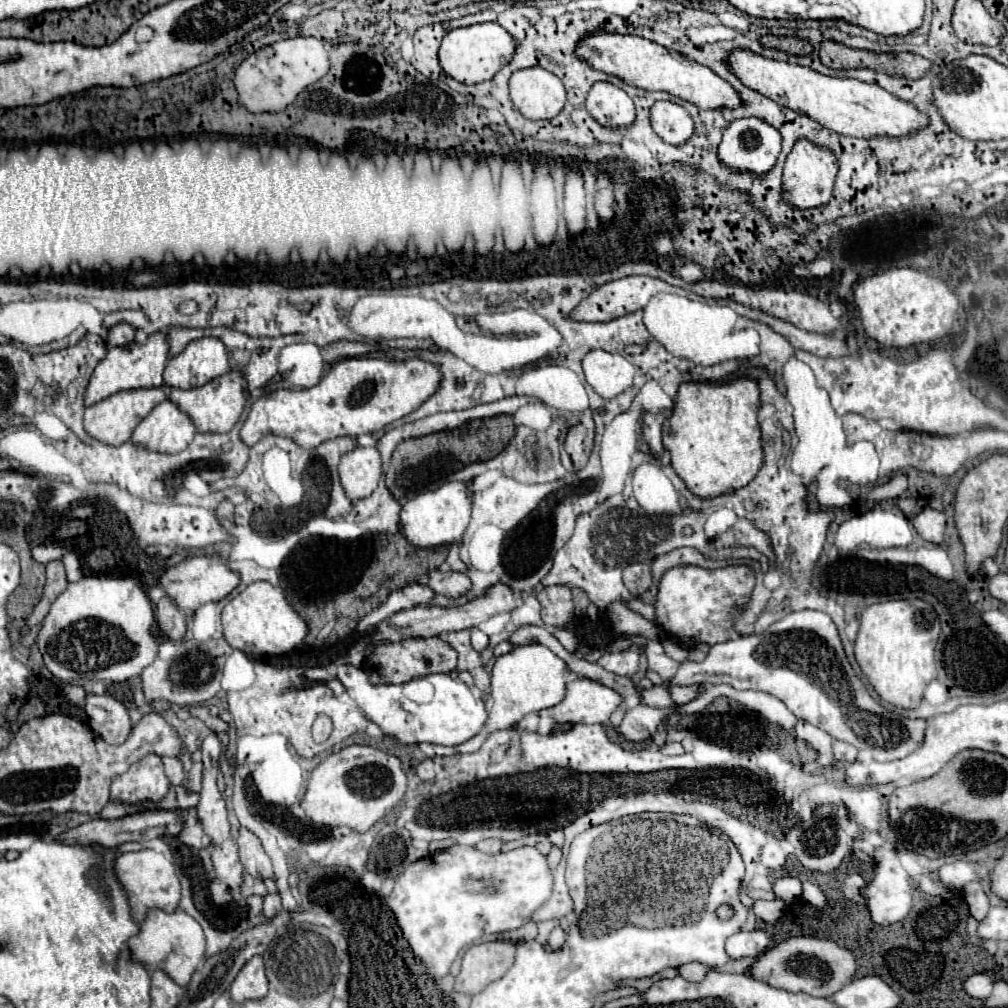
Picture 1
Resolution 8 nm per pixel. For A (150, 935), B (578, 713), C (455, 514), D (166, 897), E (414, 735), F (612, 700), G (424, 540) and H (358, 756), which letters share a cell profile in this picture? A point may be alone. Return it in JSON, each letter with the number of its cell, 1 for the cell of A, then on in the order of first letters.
{"A":1,"B":2,"C":3,"D":4,"E":5,"F":2,"G":3,"H":6}

